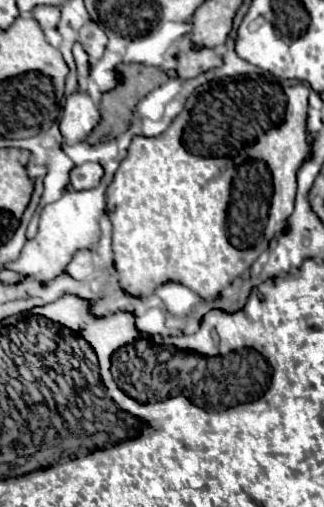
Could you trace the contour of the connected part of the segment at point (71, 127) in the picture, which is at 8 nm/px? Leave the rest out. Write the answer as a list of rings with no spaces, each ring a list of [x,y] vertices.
[[[74,92],[66,98],[64,114],[60,120],[60,132],[66,144],[80,144],[98,126],[100,112],[98,106],[82,92]]]

